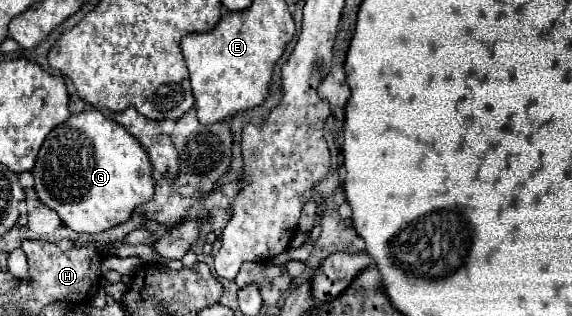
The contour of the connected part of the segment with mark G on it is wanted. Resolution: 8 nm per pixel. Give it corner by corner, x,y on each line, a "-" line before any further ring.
96,108
72,114
64,124
56,126
48,134
38,152
38,160
32,174
36,178
34,190
38,198
60,216
64,226
74,232
96,234
116,224
122,224
130,218
136,206
144,204
154,194
152,164
140,142
132,134
128,134
128,130
124,130
118,122
106,118

